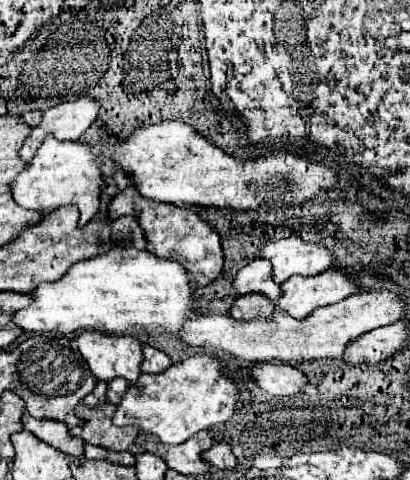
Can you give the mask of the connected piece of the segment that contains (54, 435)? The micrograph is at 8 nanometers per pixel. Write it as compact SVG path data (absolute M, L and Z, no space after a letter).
M26 415L26 429L32 431L38 439L46 441L48 445L68 453L68 455L76 455L80 459L82 457L82 447L84 447L84 441L80 437L74 437L70 435L70 429L64 425L64 423L58 423L58 421L38 421L34 419L32 415Z

